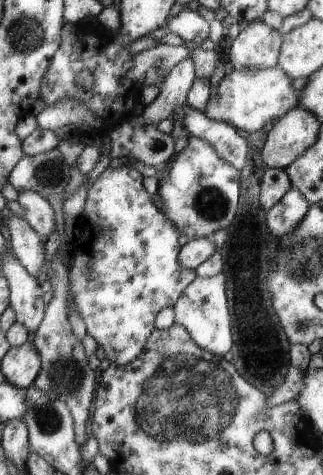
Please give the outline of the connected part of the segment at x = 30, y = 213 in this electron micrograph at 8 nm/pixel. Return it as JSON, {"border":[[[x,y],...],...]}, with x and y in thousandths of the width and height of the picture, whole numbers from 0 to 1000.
{"border":[[[62,402],[56,406],[56,427],[74,440],[74,457],[87,474],[121,491],[142,507],[173,484],[170,448],[146,417],[118,411],[111,402]]]}

